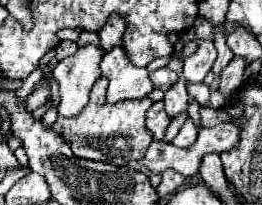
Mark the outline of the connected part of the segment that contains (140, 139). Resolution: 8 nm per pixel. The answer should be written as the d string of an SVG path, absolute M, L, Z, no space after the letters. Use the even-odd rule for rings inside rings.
M99 77L91 89L89 95L89 103L85 105L85 109L81 109L81 113L77 117L59 117L53 125L53 129L57 129L63 137L69 139L69 145L73 149L73 153L81 159L93 159L93 161L107 161L113 165L123 165L127 161L139 159L145 155L145 149L149 147L151 133L145 129L145 113L147 109L153 105L153 101L149 97L145 99L137 99L137 101L121 101L121 103L107 103L105 99L105 83ZM117 137L117 145L111 145L107 149L97 149L93 147L97 141L101 139L111 139Z

